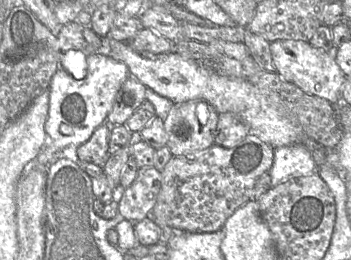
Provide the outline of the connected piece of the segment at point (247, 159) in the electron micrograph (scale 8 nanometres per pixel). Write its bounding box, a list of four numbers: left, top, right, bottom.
[151,134,275,233]

